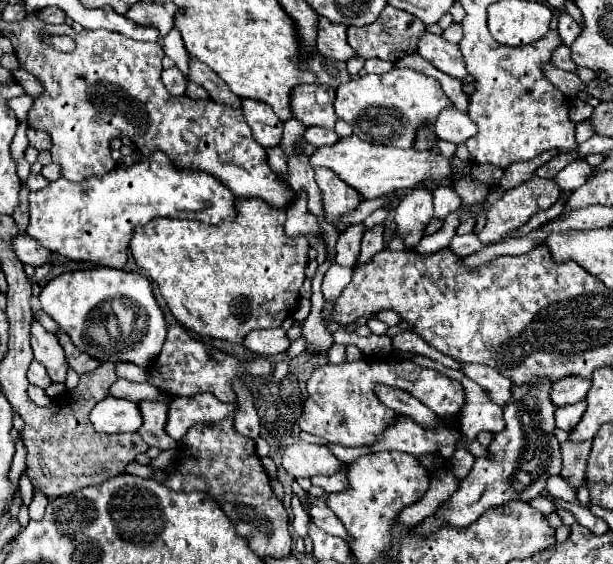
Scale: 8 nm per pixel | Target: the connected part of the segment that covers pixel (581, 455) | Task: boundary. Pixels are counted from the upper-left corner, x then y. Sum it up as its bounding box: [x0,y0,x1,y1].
[561,440,593,488]

